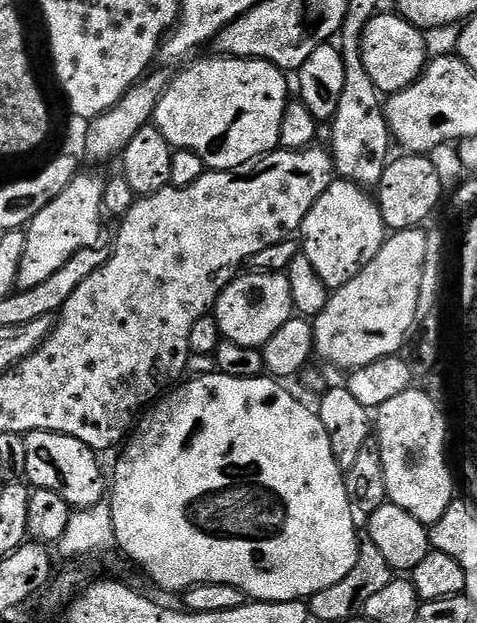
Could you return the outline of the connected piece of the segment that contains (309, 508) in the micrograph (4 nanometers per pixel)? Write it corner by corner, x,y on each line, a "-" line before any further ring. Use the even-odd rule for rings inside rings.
219,373
211,374
200,375
189,383
181,382
175,389
169,390
135,424
126,446
119,452
121,455
116,463
116,472
110,475
110,504
116,534
115,546
120,551
124,550
153,579
152,583
157,588
175,593
183,593
190,587
213,583
230,585
244,592
252,601
306,601
314,593
330,589
330,585
338,585
338,581
342,581
342,577
346,577
346,573
354,569
354,561
358,561
358,519
353,515
350,501
346,497
345,472
341,471
338,461
334,461
334,449
330,449
330,437
326,437
326,428
322,426
319,414
313,408
311,411
306,404
299,403
284,388
287,386
283,382
271,377
243,379
226,377

